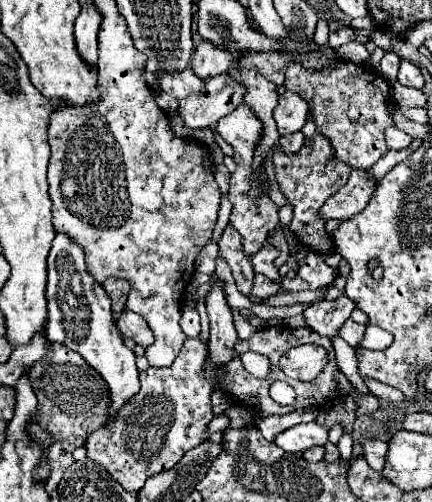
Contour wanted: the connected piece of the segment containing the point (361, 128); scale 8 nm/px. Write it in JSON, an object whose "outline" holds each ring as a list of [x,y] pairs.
{"outline":[[[291,62],[283,86],[285,90],[303,96],[309,104],[309,116],[317,122],[317,134],[329,138],[335,160],[345,162],[351,170],[369,170],[387,154],[389,148],[383,132],[393,126],[389,84],[377,70],[353,62],[339,62],[335,68],[313,72]]]}

